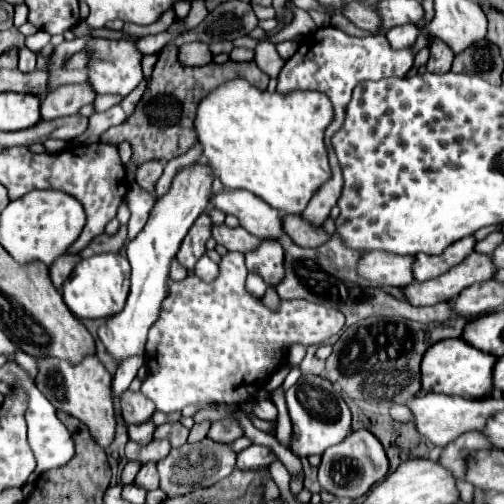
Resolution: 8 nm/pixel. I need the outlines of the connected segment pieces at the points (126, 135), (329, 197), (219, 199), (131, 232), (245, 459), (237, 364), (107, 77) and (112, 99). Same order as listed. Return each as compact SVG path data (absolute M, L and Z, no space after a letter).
M166 45L160 55L158 55L158 63L154 67L152 73L152 81L146 87L144 97L140 99L136 111L122 123L116 127L110 127L104 135L102 141L118 145L120 141L130 141L132 143L132 159L130 159L130 175L128 181L134 183L134 173L136 167L158 159L158 161L170 161L182 153L186 153L192 145L198 143L198 135L194 129L194 119L196 119L196 109L200 105L200 101L214 91L216 87L232 81L232 79L246 79L248 83L252 83L258 89L266 89L268 87L268 75L264 71L260 71L260 67L250 61L250 63L234 63L234 61L226 61L222 65L218 63L208 63L204 67L186 67L180 63L178 59L178 47L176 45Z
M330 149L330 167L332 167L332 179L326 185L322 185L322 189L312 197L312 201L302 213L302 219L314 223L316 227L324 225L324 221L330 217L330 211L342 193L342 169L332 149Z
M226 189L220 195L212 195L212 205L228 215L236 215L240 225L260 241L280 239L284 235L282 213L252 193Z
M136 183L128 189L128 207L132 211L132 217L128 221L128 239L134 239L136 233L142 231L142 227L146 225L148 213L152 211L152 203L156 201L156 197L152 197L148 191L142 191Z
M250 445L248 449L238 453L238 467L240 469L264 469L274 459L278 459L278 457L274 455L272 449L264 447L264 445Z
M226 253L220 261L220 275L214 283L202 283L196 275L188 275L184 281L168 279L168 295L160 305L158 321L152 325L146 343L146 369L148 377L142 383L142 393L154 401L158 411L180 411L190 403L224 403L242 405L252 399L254 385L264 385L270 375L284 361L290 345L302 343L304 347L324 343L344 327L344 317L332 307L314 305L302 299L282 301L280 311L270 311L262 305L262 299L252 297L246 291L246 265L242 253Z
M92 39L88 49L92 51L88 69L96 93L120 93L126 97L144 79L140 67L142 53L138 53L132 41Z
M98 95L96 101L94 101L94 105L96 105L96 111L106 111L106 109L118 105L120 101L122 101L120 95Z

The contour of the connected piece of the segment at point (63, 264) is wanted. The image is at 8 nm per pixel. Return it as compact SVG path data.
M66 253L66 255L62 255L62 257L58 257L54 263L52 263L52 267L50 267L50 277L52 277L52 283L54 283L54 287L56 289L60 289L62 287L62 283L68 279L68 275L74 271L74 267L76 267L76 263L80 261L80 255L76 255L76 253Z

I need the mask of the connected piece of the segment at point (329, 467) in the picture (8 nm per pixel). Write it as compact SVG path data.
M366 429L352 431L344 441L338 445L332 445L322 453L322 463L318 467L318 483L322 485L324 491L332 493L334 497L348 497L348 499L358 499L370 491L370 487L378 481L382 481L388 473L388 457L384 453L382 443Z

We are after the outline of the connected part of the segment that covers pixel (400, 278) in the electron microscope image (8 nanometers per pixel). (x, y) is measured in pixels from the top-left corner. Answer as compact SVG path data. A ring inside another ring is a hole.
M370 251L362 255L358 271L362 271L362 277L378 283L380 287L406 287L416 281L412 273L412 263L414 257L410 255Z

